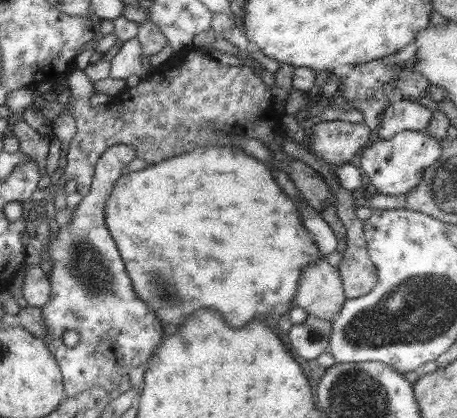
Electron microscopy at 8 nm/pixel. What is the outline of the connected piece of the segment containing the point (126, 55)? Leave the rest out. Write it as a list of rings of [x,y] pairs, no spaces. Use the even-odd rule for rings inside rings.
[[[135,37],[122,43],[118,52],[111,57],[110,63],[110,79],[126,79],[128,75],[136,75],[140,80],[146,75],[140,64],[142,53],[140,43],[137,42]]]

